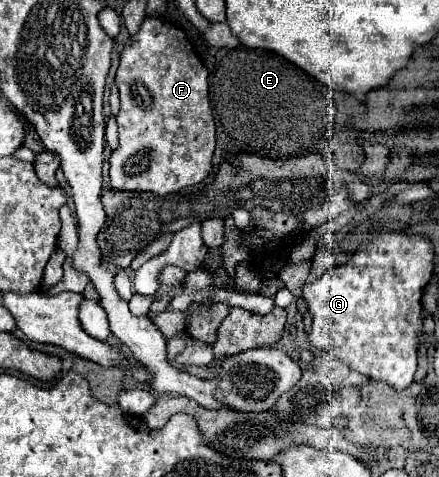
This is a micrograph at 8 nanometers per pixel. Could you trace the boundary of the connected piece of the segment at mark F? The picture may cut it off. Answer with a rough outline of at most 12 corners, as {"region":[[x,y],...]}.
{"region":[[147,17],[115,75],[111,189],[211,173],[209,73]]}

